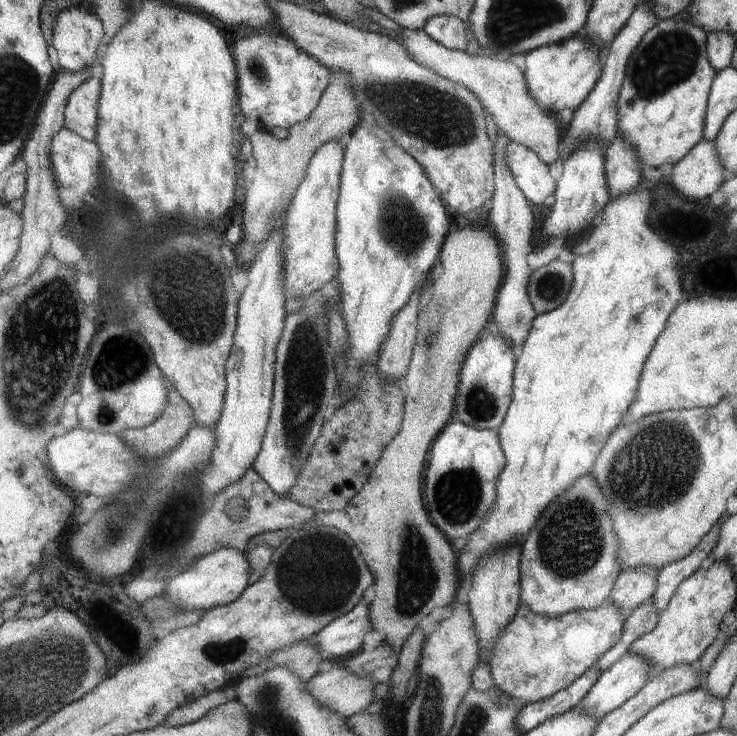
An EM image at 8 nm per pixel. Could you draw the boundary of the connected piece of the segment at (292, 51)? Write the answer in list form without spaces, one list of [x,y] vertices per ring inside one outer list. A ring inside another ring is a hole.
[[[276,32],[270,34],[257,34],[251,37],[241,38],[234,44],[234,55],[237,56],[238,72],[241,78],[241,110],[246,120],[253,120],[257,130],[267,133],[269,128],[281,128],[289,130],[292,126],[299,125],[306,121],[319,106],[321,97],[328,90],[332,83],[332,72],[309,56],[305,49],[302,49],[293,40],[283,38]]]

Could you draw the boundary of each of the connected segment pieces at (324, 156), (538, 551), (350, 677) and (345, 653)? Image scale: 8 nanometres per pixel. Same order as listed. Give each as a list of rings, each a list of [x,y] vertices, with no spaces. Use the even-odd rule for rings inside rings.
[[[328,142],[317,150],[307,168],[307,176],[300,184],[293,204],[283,220],[283,260],[285,260],[285,298],[307,300],[326,284],[337,279],[337,206],[340,199],[345,145]]]
[[[589,474],[581,476],[569,492],[561,492],[561,496],[545,508],[541,524],[533,528],[522,545],[521,603],[539,616],[557,618],[568,612],[599,608],[609,602],[619,608],[619,620],[625,622],[634,608],[650,601],[657,584],[657,572],[647,566],[619,572],[617,540],[607,514],[605,494],[595,476]]]
[[[344,662],[334,664],[328,672],[317,673],[307,681],[309,692],[312,692],[313,696],[316,696],[322,705],[333,709],[335,712],[340,712],[341,716],[344,717],[364,713],[373,704],[377,683],[371,676],[351,674]]]
[[[361,601],[351,612],[335,619],[328,627],[315,635],[313,642],[321,650],[321,656],[345,659],[362,650],[361,646],[365,642],[365,636],[373,630],[370,606],[371,604],[367,605],[367,602]]]

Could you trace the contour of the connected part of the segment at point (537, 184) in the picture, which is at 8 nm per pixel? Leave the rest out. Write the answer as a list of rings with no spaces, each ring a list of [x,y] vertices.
[[[510,141],[507,164],[517,180],[517,186],[533,205],[542,206],[543,200],[556,190],[556,181],[549,175],[548,165],[532,148]]]

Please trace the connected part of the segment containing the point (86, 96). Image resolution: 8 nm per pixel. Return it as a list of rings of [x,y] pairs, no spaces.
[[[96,75],[73,92],[66,107],[65,127],[93,142],[97,138],[101,90],[102,81]]]

